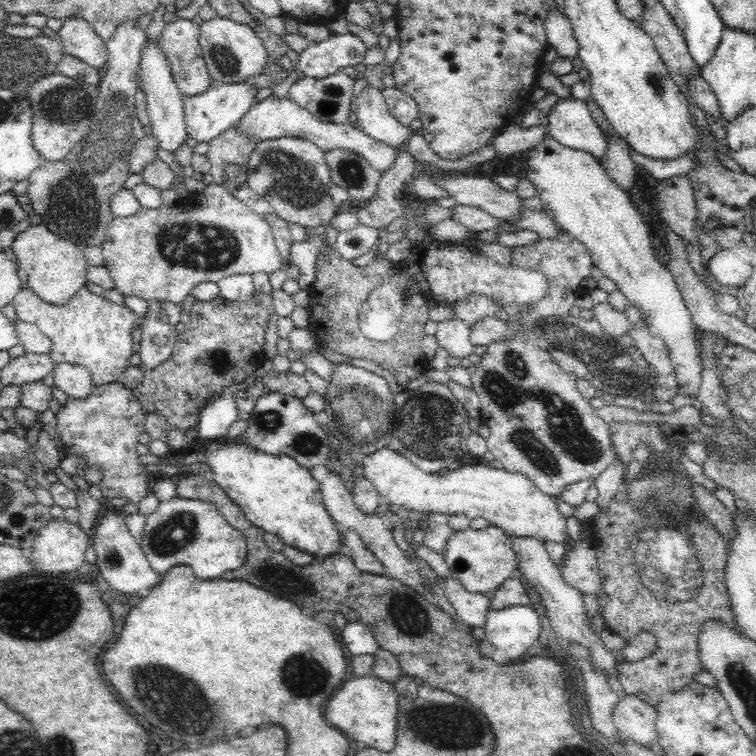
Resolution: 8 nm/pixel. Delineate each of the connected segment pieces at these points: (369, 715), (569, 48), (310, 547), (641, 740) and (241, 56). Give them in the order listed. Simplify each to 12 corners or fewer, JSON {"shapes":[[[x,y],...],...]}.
{"shapes":[[[375,675],[352,676],[323,718],[359,750],[390,752],[398,694]],[[554,4],[544,28],[558,57],[578,60],[578,41],[569,19]],[[206,443],[248,522],[316,559],[345,551],[318,482],[284,454]],[[636,695],[618,698],[612,723],[622,739],[657,743],[657,710]],[[229,18],[202,21],[198,44],[210,79],[260,75],[266,47]]]}

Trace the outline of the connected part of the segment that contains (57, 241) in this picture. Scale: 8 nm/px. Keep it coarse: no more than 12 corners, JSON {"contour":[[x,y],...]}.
{"contour":[[43,223],[16,234],[9,254],[25,286],[66,305],[87,285],[84,250]]}

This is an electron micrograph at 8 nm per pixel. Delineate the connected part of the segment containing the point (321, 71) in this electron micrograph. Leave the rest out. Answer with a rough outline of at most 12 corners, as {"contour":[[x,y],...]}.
{"contour":[[336,34],[309,44],[295,68],[320,80],[356,68],[367,46]]}

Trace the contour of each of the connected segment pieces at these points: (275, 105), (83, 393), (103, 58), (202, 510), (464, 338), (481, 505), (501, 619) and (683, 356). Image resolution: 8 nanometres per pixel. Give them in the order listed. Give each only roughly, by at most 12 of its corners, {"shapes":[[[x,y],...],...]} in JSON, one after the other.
{"shapes":[[[272,94],[234,126],[257,141],[350,150],[385,173],[399,155],[349,121],[336,124]],[[56,363],[54,387],[70,398],[93,392],[90,371],[70,363]],[[82,17],[57,33],[67,54],[103,71],[107,44]],[[175,496],[146,516],[139,545],[165,573],[220,578],[247,539],[214,504]],[[454,316],[437,324],[437,344],[450,356],[472,354],[470,327]],[[387,446],[361,477],[417,521],[482,516],[510,538],[570,540],[552,497],[522,473],[442,475]],[[529,605],[486,614],[486,640],[518,658],[540,636]],[[552,137],[526,176],[664,341],[698,400],[698,330],[629,194]]]}

